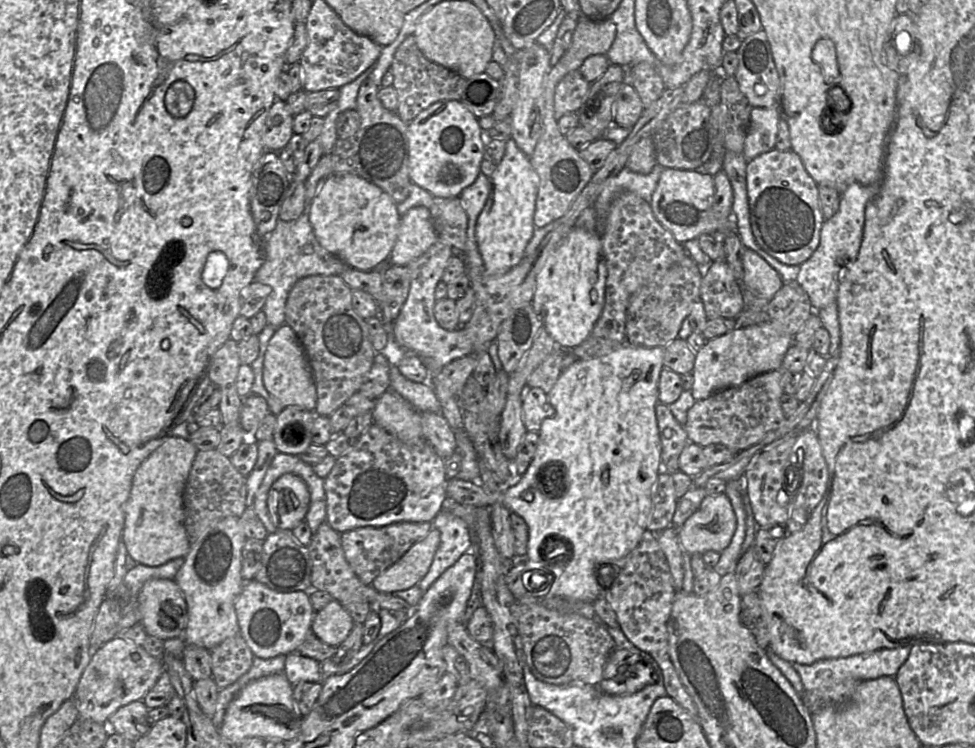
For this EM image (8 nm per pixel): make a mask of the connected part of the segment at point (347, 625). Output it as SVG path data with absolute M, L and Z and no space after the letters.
M336 600L315 612L311 630L326 644L339 646L349 635L355 622L345 608Z

